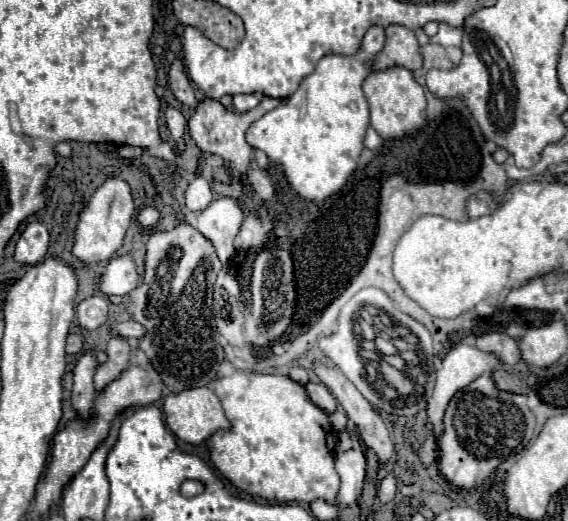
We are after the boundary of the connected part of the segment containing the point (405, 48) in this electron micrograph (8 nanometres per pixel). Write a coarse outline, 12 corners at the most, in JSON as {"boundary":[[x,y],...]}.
{"boundary":[[386,28],[386,44],[372,68],[422,66],[420,44],[412,30]]}

